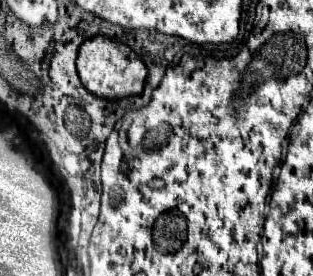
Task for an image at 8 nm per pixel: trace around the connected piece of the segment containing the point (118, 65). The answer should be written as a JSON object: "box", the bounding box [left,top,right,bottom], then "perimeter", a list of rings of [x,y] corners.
{"box":[76,35,146,99],"perimeter":[[[102,35],[90,37],[80,45],[76,67],[82,85],[100,99],[124,99],[124,97],[138,95],[142,93],[142,85],[146,79],[146,67],[142,59],[130,47],[106,39]]]}

